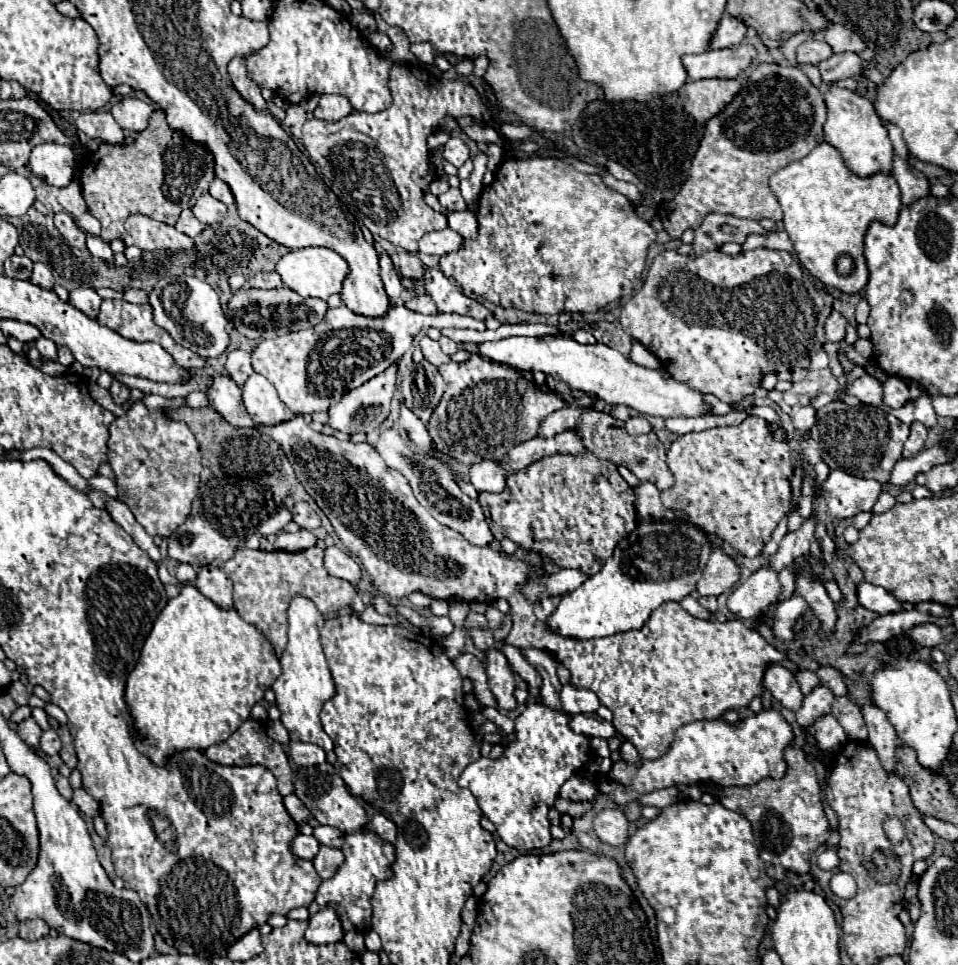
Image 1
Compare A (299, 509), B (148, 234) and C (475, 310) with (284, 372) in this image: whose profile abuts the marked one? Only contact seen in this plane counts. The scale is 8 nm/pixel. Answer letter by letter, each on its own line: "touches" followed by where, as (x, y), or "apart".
A: apart
B: apart
C: touches (463, 315)

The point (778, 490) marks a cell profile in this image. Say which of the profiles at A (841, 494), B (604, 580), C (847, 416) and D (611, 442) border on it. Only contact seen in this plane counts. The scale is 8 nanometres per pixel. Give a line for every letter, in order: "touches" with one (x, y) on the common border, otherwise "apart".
A: apart
B: touches (697, 526)
C: apart
D: touches (670, 471)

